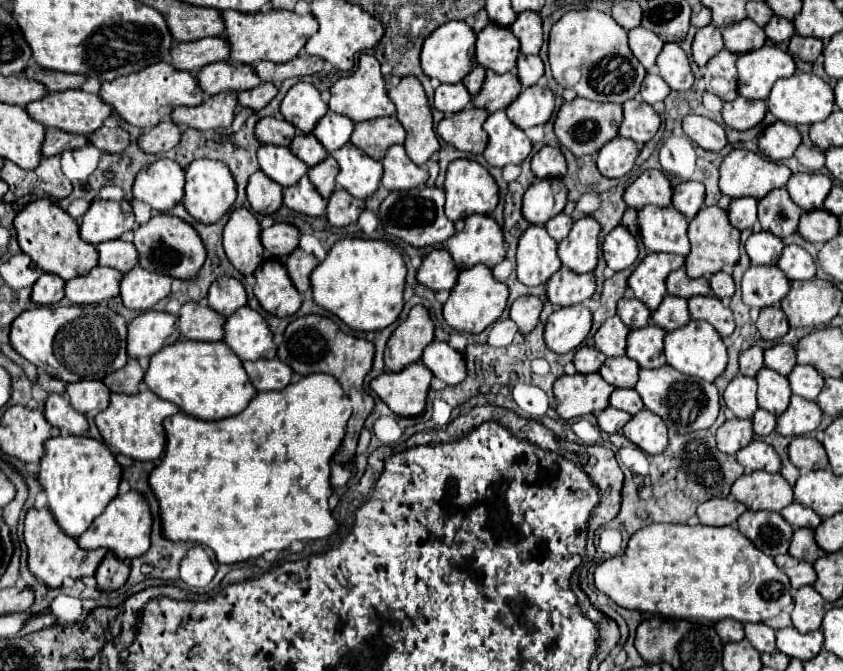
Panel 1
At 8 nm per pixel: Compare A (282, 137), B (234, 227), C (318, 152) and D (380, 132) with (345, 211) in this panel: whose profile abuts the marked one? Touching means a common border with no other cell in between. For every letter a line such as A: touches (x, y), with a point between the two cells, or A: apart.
A: apart
B: apart
C: apart
D: apart

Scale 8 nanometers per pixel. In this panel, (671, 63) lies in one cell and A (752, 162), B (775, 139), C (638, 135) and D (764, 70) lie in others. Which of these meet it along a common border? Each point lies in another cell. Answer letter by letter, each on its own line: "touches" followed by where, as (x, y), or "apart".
A: apart
B: apart
C: apart
D: apart

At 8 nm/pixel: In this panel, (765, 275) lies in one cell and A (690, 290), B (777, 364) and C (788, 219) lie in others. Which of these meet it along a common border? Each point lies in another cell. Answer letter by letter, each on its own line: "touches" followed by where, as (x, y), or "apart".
A: apart
B: apart
C: apart

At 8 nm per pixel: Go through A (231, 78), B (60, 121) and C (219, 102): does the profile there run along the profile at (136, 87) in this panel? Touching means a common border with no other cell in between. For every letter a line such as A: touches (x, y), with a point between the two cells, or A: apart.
A: touches (199, 85)
B: touches (105, 101)
C: touches (187, 105)

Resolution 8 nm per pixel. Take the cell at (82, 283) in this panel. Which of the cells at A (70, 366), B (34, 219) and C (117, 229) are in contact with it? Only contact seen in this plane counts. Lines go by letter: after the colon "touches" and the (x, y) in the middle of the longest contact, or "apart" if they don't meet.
A: touches (86, 304)
B: touches (82, 274)
C: apart

